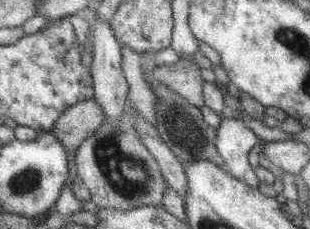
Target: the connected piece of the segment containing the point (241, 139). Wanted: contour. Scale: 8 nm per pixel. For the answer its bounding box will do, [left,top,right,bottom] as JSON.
[216,116,261,188]

